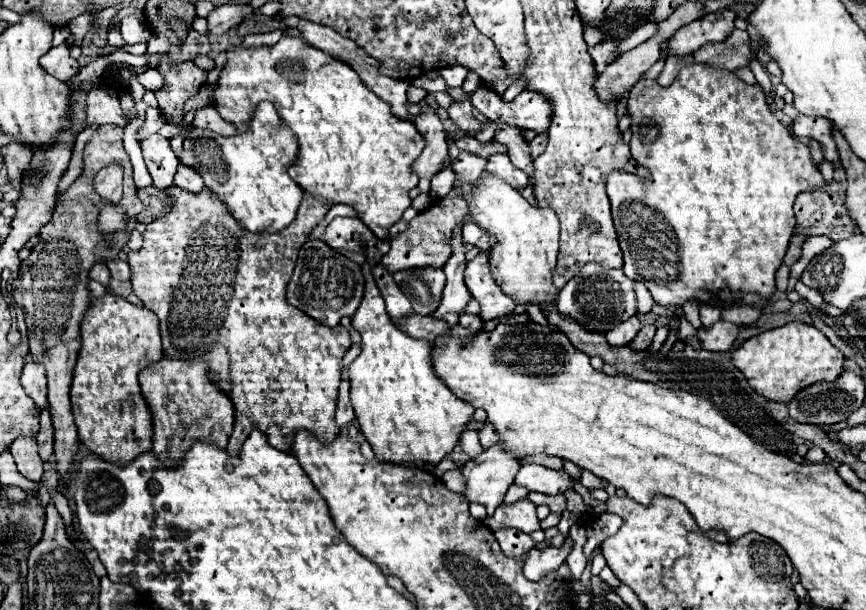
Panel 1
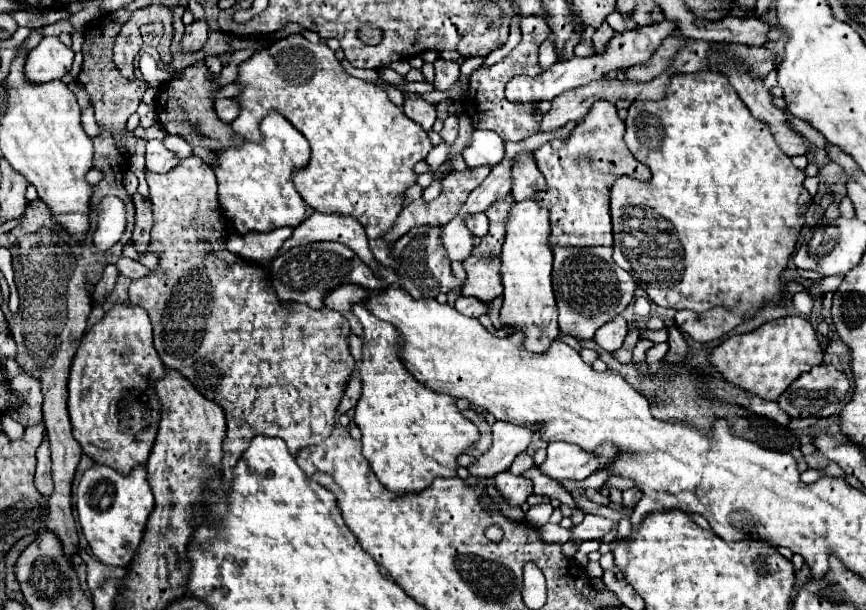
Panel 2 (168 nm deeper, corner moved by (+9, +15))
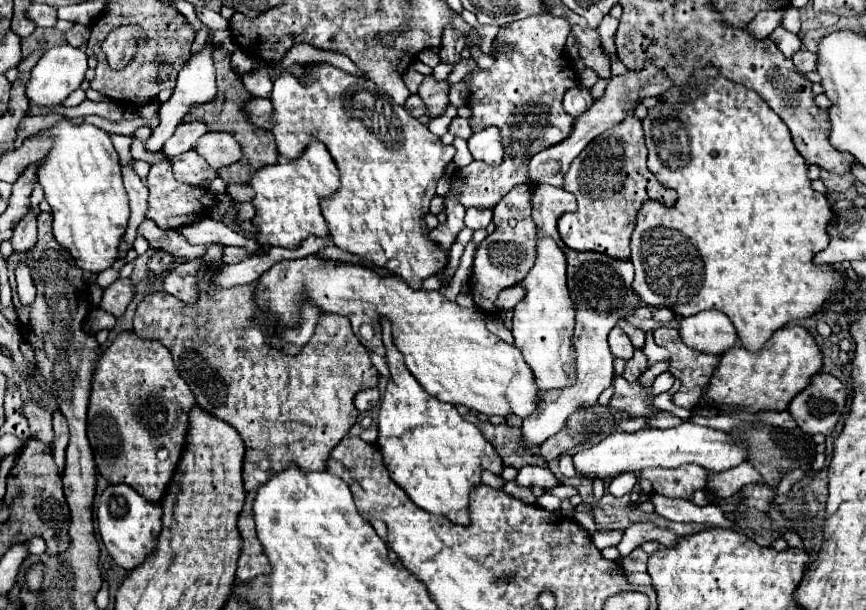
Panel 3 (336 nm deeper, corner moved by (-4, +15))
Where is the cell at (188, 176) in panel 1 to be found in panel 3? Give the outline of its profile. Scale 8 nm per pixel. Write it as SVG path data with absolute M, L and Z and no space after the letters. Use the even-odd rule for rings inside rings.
M187 121L177 125L175 133L167 139L167 143L163 145L163 153L167 153L167 157L175 157L181 155L185 151L191 151L197 143L199 137L203 137L207 133L207 127L201 121Z

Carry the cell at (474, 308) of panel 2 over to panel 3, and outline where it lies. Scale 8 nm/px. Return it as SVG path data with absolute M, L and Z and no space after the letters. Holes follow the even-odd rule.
M517 283L517 285L513 285L513 287L509 287L509 289L505 289L505 291L499 293L497 307L499 307L499 311L509 311L509 309L513 309L523 297L525 297L525 289L523 289L521 283Z

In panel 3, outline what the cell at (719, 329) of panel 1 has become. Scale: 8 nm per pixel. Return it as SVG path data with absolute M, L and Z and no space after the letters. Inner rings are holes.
M703 311L681 319L679 335L685 345L709 355L721 355L737 343L733 323L719 311Z

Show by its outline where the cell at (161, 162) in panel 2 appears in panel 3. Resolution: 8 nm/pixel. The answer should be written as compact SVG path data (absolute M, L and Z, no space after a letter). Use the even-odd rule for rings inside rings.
M189 151L173 157L173 175L179 183L207 189L217 177L217 169L213 169L199 153Z

